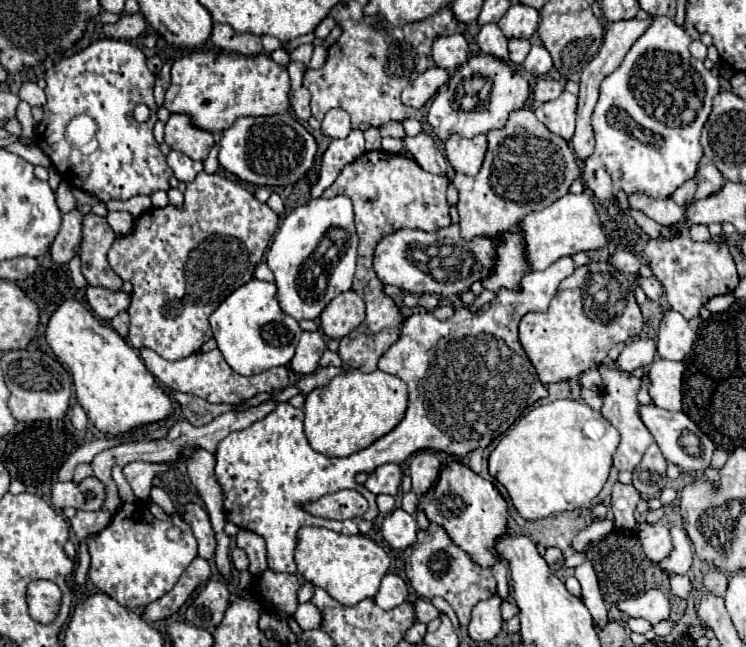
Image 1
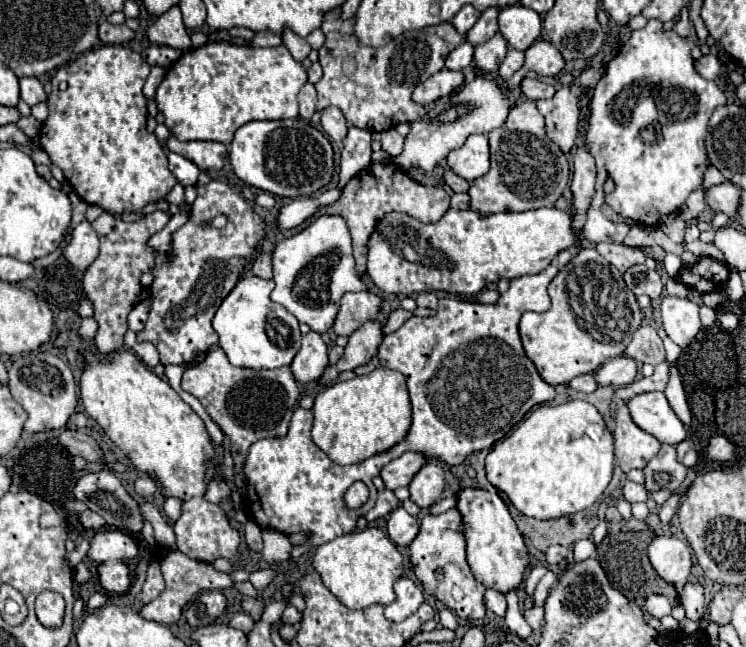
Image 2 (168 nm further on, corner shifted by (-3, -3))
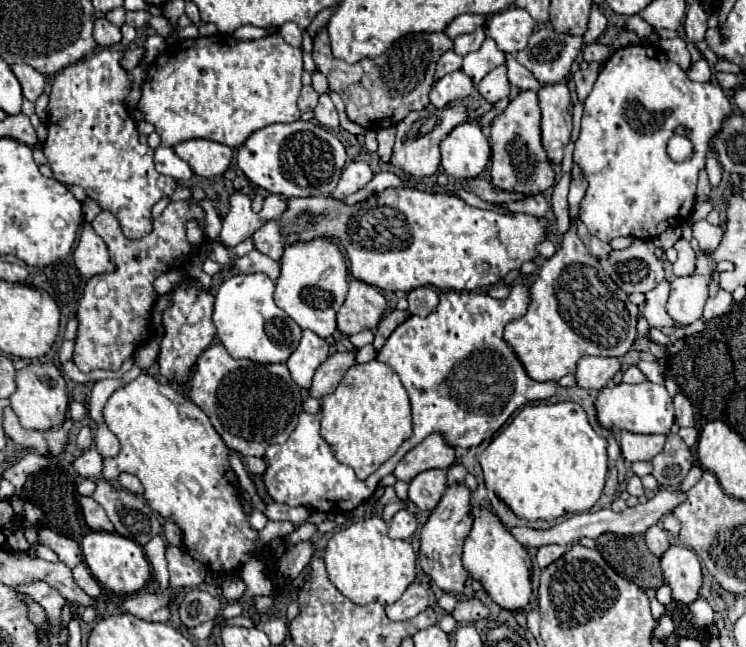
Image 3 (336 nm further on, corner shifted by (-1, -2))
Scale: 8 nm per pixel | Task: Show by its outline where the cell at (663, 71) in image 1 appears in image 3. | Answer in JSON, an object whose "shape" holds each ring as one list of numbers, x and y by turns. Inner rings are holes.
{"shape":[[632,44,614,50,602,66,592,92,584,100,582,128,574,146,574,160,588,180,580,206,580,220,586,224,590,234,604,242,618,236,650,240,660,236,666,228,678,226,680,220,684,224,690,218,696,200,698,172,706,164,710,138,722,128,728,114,730,102,718,84,692,82,686,72,668,60,656,46],[674,134,688,134,694,144,694,156,686,162,672,162,666,154,666,142]]}

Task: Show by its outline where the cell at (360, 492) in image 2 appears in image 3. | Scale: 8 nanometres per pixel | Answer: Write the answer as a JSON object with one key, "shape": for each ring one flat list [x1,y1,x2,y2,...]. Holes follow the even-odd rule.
{"shape":[[378,360,350,368,334,394,322,398,320,434,330,444,335,458,352,466,360,480,368,478,412,434,410,398,400,378,388,364]]}

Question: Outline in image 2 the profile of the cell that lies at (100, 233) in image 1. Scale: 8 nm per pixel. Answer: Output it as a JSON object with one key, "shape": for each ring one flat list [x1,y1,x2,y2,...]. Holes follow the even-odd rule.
{"shape":[[154,211,134,223,118,221,110,213,102,213,96,221,92,221,92,227,100,239,100,255,84,271,82,287,94,305,94,319,98,321,98,333,94,337,94,343,96,343,96,349,104,355,124,345,122,339,124,339,124,333,128,331,126,317,136,305,138,295,142,291,140,275,152,269,154,265,154,249,148,247,146,241,150,235,158,233,168,223,168,219,170,215,166,215,164,211]]}

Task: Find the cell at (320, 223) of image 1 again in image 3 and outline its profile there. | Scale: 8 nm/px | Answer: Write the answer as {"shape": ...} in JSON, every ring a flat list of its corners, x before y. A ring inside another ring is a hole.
{"shape":[[328,238,294,244,284,250,282,274,276,280,274,302,282,308,302,330,312,330,320,338,336,332,336,312,344,304,348,292,346,258,336,242]]}

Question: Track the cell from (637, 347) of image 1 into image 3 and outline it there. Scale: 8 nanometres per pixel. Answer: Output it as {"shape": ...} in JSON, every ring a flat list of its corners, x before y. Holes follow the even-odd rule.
{"shape":[[584,356,578,360,574,378,580,388,596,388,602,390,614,374,622,368,618,358,596,358,596,356]]}

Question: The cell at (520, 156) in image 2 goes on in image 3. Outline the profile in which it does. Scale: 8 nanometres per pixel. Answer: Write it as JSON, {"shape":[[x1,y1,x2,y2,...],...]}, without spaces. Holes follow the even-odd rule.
{"shape":[[522,90,514,100,510,100,508,108,492,120,490,146,492,146,490,178,496,188,516,190,522,194,530,192,540,194,554,186,556,172,540,142,540,108,536,92]]}

